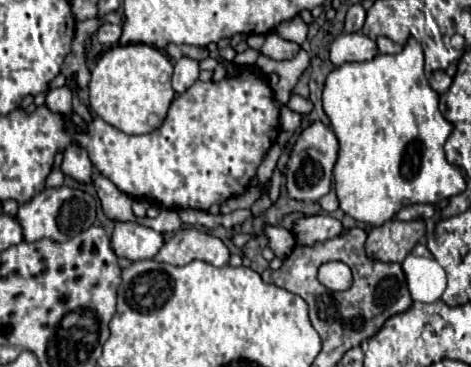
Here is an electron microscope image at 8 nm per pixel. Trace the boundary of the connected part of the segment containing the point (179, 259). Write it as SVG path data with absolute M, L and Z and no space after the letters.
M181 229L169 241L165 241L155 259L171 265L187 265L199 259L215 267L223 267L229 261L229 249L221 239L209 233L197 229Z

